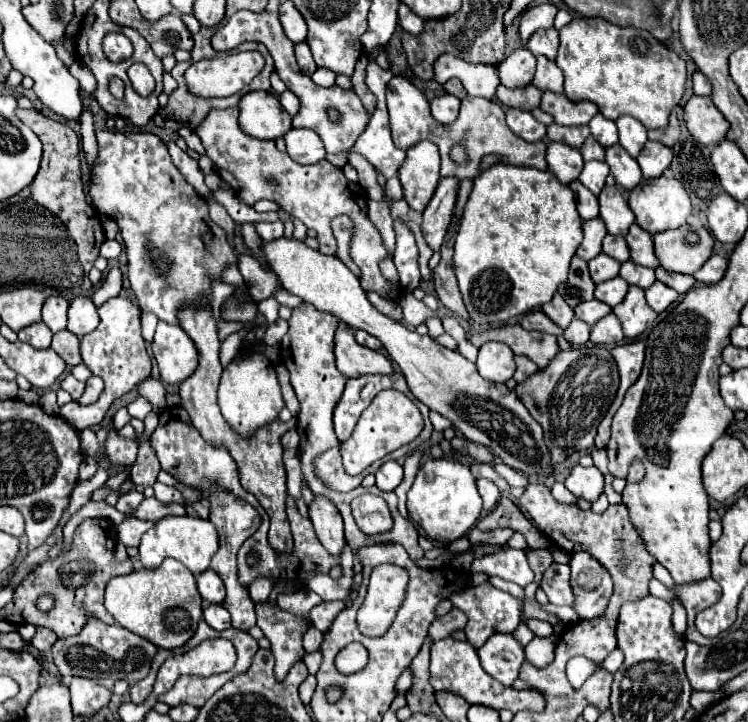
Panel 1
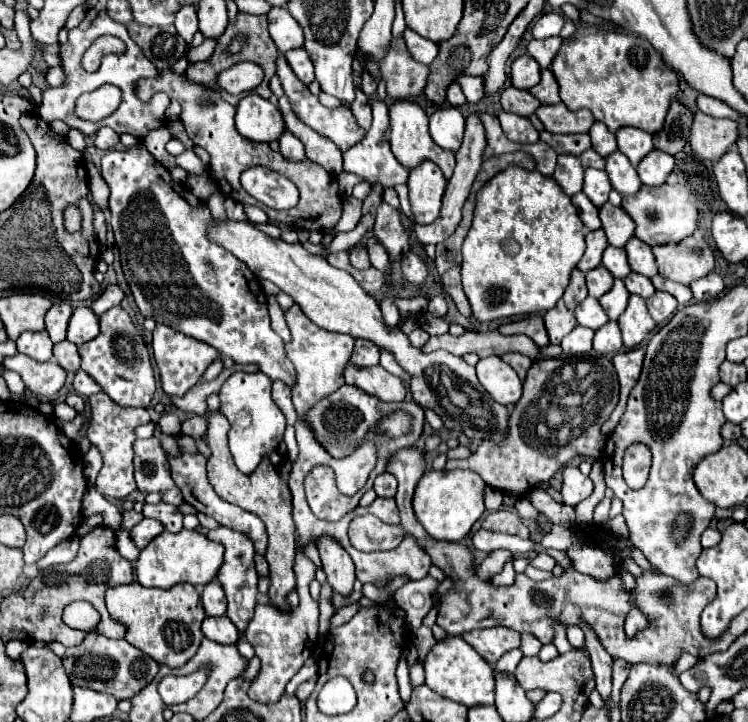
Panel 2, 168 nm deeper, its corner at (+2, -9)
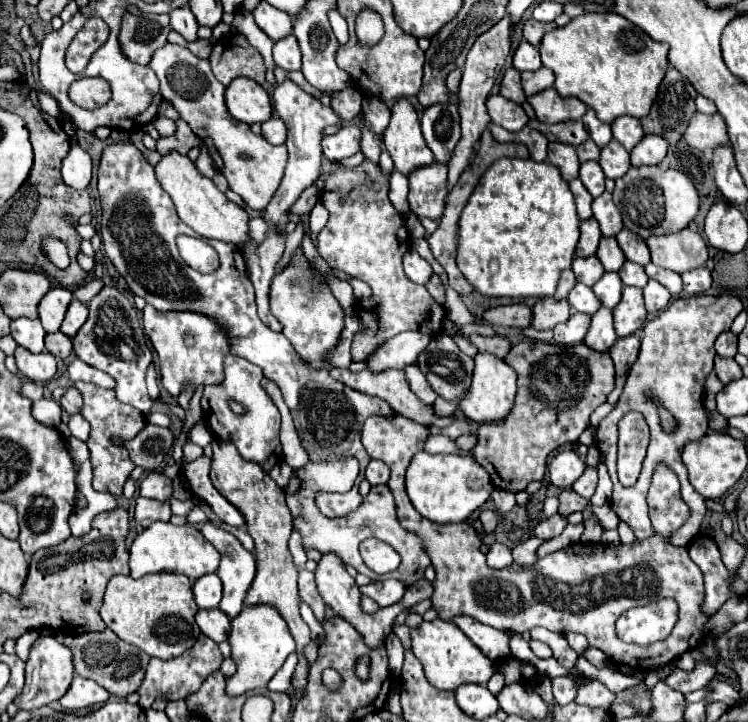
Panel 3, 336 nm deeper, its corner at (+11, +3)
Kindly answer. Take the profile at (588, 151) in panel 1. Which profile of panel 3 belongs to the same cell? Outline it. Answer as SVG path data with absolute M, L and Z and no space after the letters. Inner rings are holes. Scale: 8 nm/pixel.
M586 140L584 144L576 146L576 154L580 162L588 162L588 160L598 160L600 158L600 148L594 144L594 140Z

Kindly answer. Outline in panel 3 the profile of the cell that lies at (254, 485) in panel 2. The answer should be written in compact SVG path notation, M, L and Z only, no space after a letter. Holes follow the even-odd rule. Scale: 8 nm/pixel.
M212 440L212 484L216 486L216 490L232 504L240 510L240 514L244 516L246 522L246 532L252 536L254 540L254 556L256 556L256 578L248 590L246 596L246 606L256 606L256 604L270 604L274 606L280 616L286 620L298 648L298 666L294 670L292 676L292 688L296 690L304 690L306 682L308 682L308 660L304 658L304 646L310 642L310 632L308 626L304 624L304 620L300 618L298 606L300 606L300 596L298 596L298 570L292 562L292 554L288 550L288 538L292 532L292 514L286 506L286 498L284 492L274 484L274 480L254 462L246 462L236 448L230 442L222 442L222 440Z

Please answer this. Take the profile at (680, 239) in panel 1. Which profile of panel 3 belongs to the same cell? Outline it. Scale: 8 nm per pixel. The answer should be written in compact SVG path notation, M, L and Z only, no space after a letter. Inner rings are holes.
M690 228L666 236L650 236L646 242L652 254L652 262L678 274L700 268L708 260L706 242Z

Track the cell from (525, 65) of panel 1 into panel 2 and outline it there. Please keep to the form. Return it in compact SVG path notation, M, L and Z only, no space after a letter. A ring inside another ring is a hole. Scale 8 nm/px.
M523 54L511 64L511 84L515 88L529 90L539 82L539 72L539 64L529 54Z

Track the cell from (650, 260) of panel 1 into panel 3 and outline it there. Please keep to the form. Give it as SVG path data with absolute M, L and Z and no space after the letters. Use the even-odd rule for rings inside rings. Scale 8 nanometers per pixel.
M624 228L624 230L620 230L616 240L630 262L636 262L640 266L646 266L650 262L650 252L648 252L644 238L640 238L634 232L630 232L628 228Z

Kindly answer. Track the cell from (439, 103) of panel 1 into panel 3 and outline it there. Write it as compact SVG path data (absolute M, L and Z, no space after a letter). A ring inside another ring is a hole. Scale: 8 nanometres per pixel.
M434 104L422 114L422 134L434 154L434 162L448 164L460 140L460 114L456 104Z

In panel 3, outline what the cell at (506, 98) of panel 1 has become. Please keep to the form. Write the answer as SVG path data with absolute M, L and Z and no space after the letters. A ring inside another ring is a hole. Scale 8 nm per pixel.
M508 68L504 74L504 80L500 84L500 94L508 100L514 100L518 104L522 104L526 100L524 92L522 92L522 84L520 84L520 72L516 68Z

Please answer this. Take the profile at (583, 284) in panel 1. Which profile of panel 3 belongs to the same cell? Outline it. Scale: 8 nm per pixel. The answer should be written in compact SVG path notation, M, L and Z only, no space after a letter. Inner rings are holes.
M568 268L568 270L564 270L562 276L560 276L558 290L556 290L554 298L556 298L556 300L564 300L564 298L568 296L568 292L570 292L574 286L576 286L576 276L574 276L574 272Z

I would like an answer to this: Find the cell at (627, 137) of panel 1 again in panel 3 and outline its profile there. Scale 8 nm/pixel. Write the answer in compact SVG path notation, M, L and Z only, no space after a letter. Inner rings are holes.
M620 116L612 122L612 134L614 138L630 152L642 138L644 138L644 132L640 128L640 122L632 116Z

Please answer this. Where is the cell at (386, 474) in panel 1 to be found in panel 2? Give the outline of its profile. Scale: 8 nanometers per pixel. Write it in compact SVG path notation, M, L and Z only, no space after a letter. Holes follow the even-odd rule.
M389 472L379 474L379 476L375 478L373 490L375 490L377 496L381 496L381 498L393 498L395 492L397 492L397 480L395 480L395 476L389 474Z

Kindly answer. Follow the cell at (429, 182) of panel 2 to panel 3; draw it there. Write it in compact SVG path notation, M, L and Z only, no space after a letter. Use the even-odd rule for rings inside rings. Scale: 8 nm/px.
M430 164L412 172L408 202L414 214L432 220L438 220L442 216L444 200L448 194L446 174L448 168L444 164Z

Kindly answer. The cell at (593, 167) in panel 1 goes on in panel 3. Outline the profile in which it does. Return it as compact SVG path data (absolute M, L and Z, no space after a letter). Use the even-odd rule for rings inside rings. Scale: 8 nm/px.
M584 162L584 164L580 164L580 180L582 180L586 190L594 198L598 198L604 192L606 176L604 176L604 172L602 172L598 162Z

